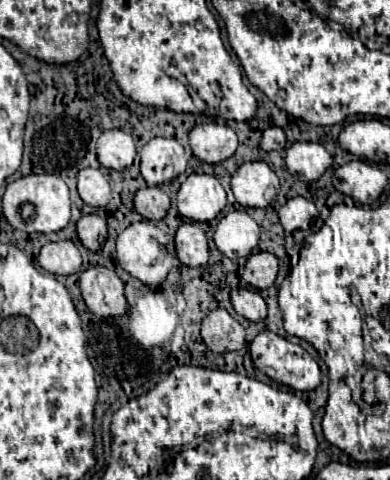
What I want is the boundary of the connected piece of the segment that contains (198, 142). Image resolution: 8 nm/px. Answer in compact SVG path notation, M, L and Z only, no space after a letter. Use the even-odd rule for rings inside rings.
M219 123L195 125L189 133L191 151L203 163L221 163L237 151L237 135L231 127Z

